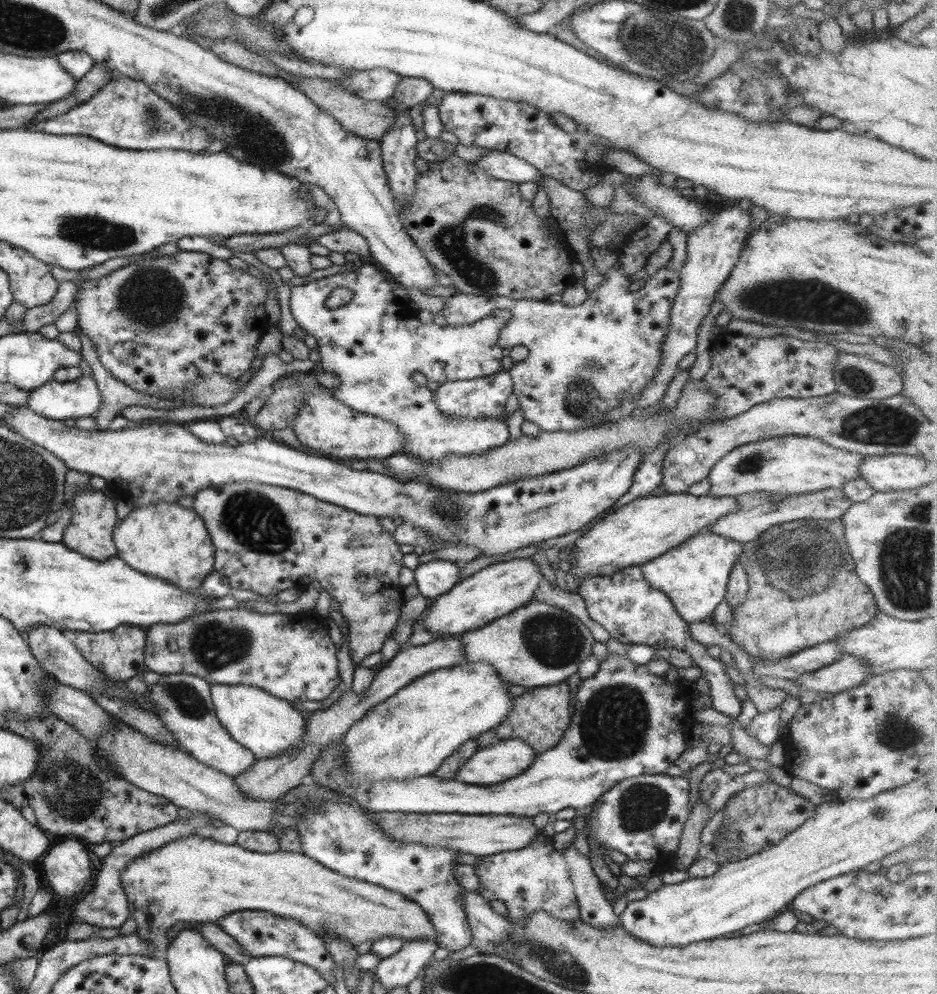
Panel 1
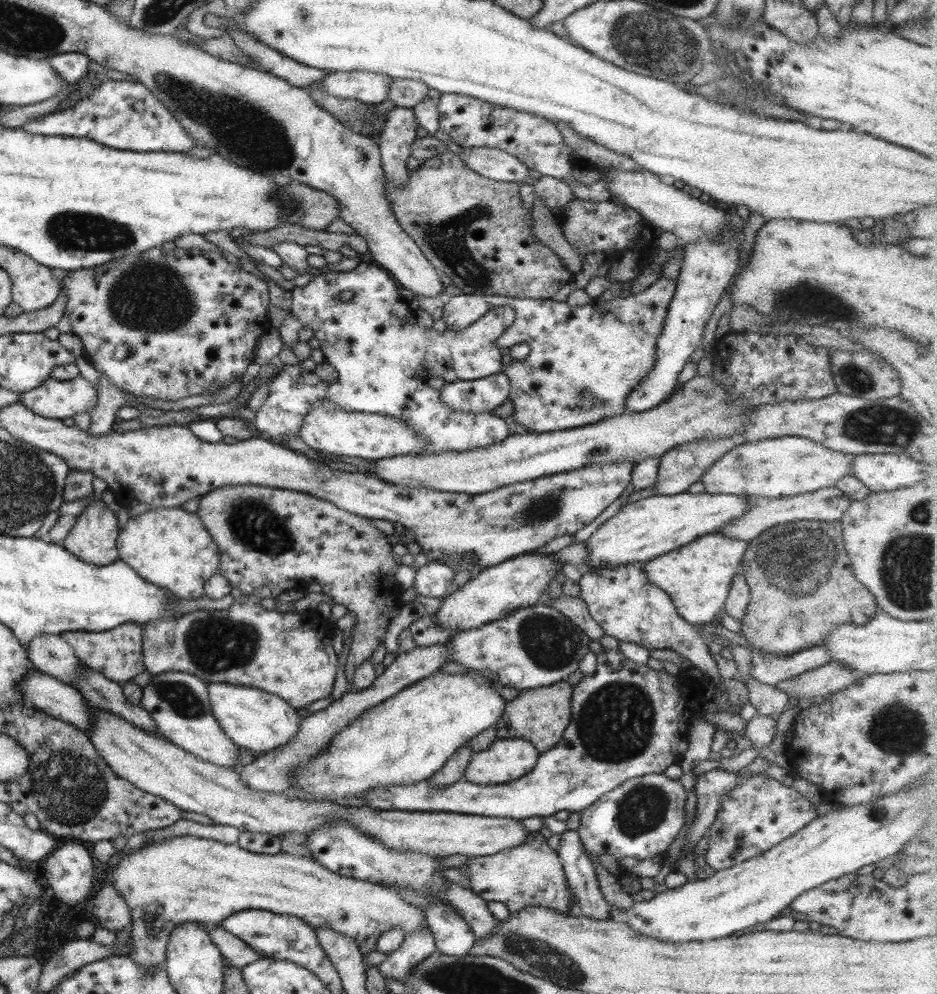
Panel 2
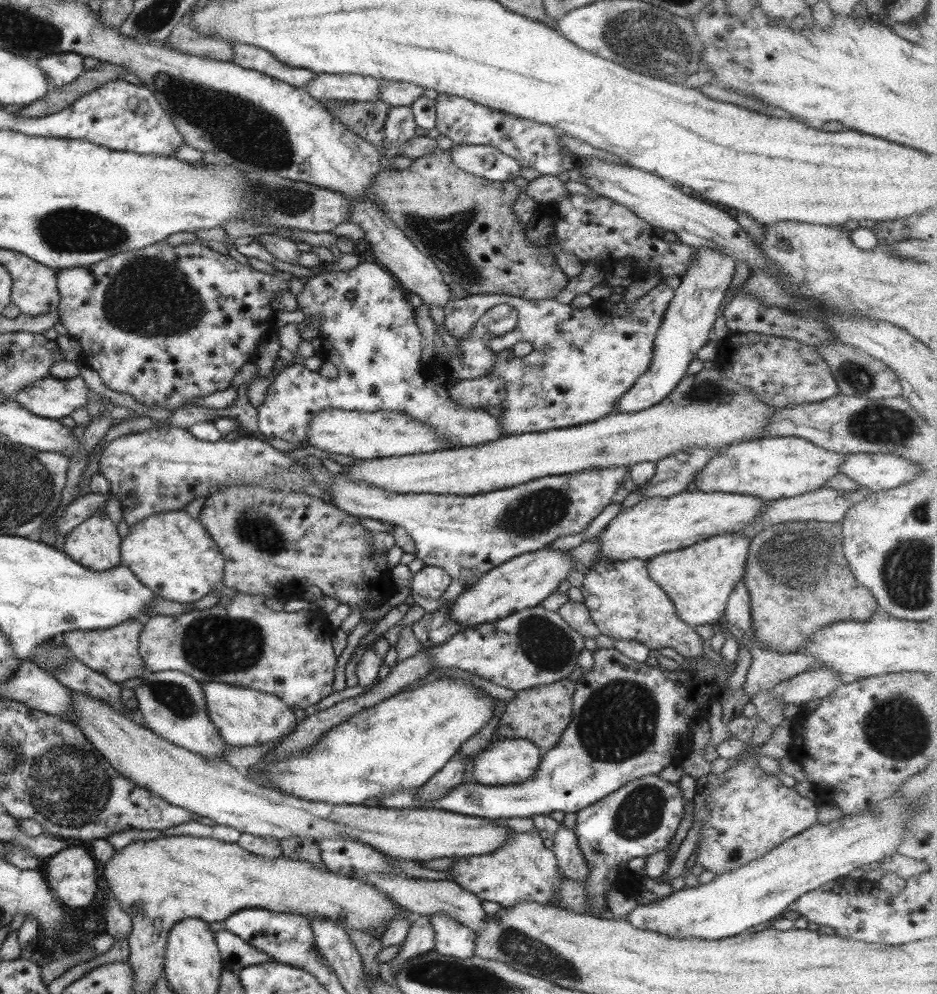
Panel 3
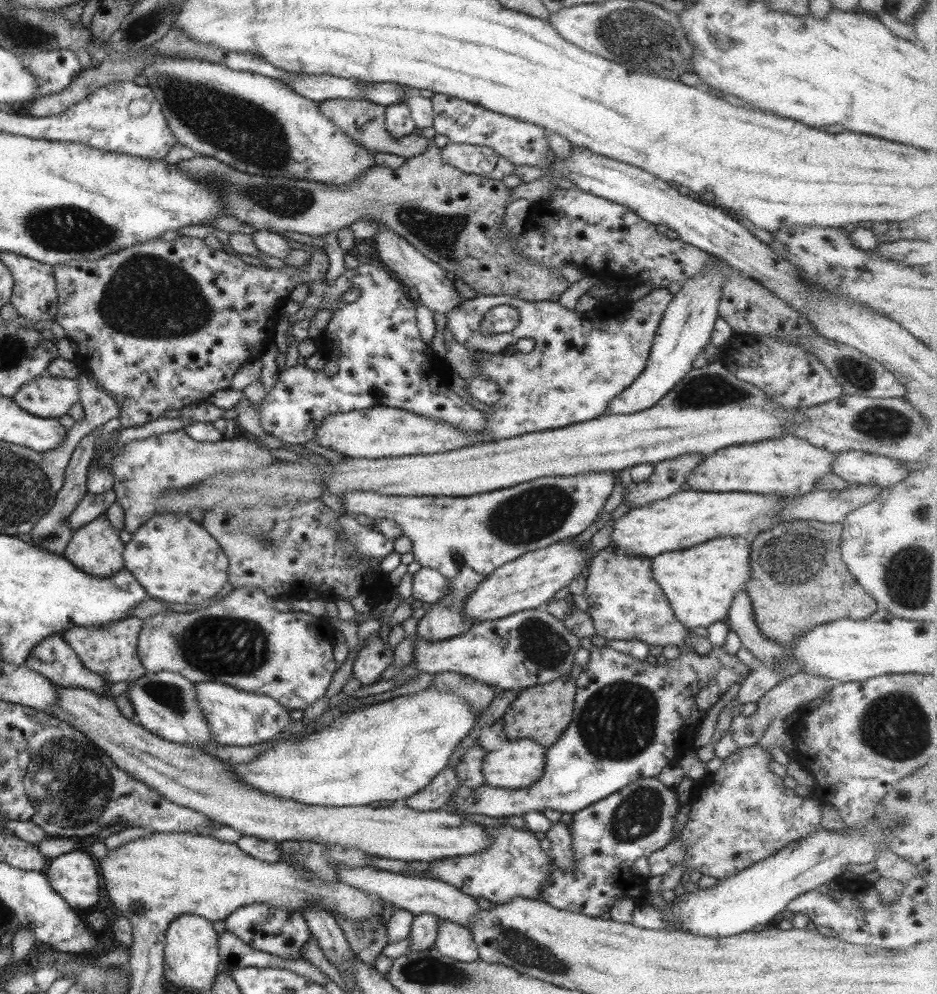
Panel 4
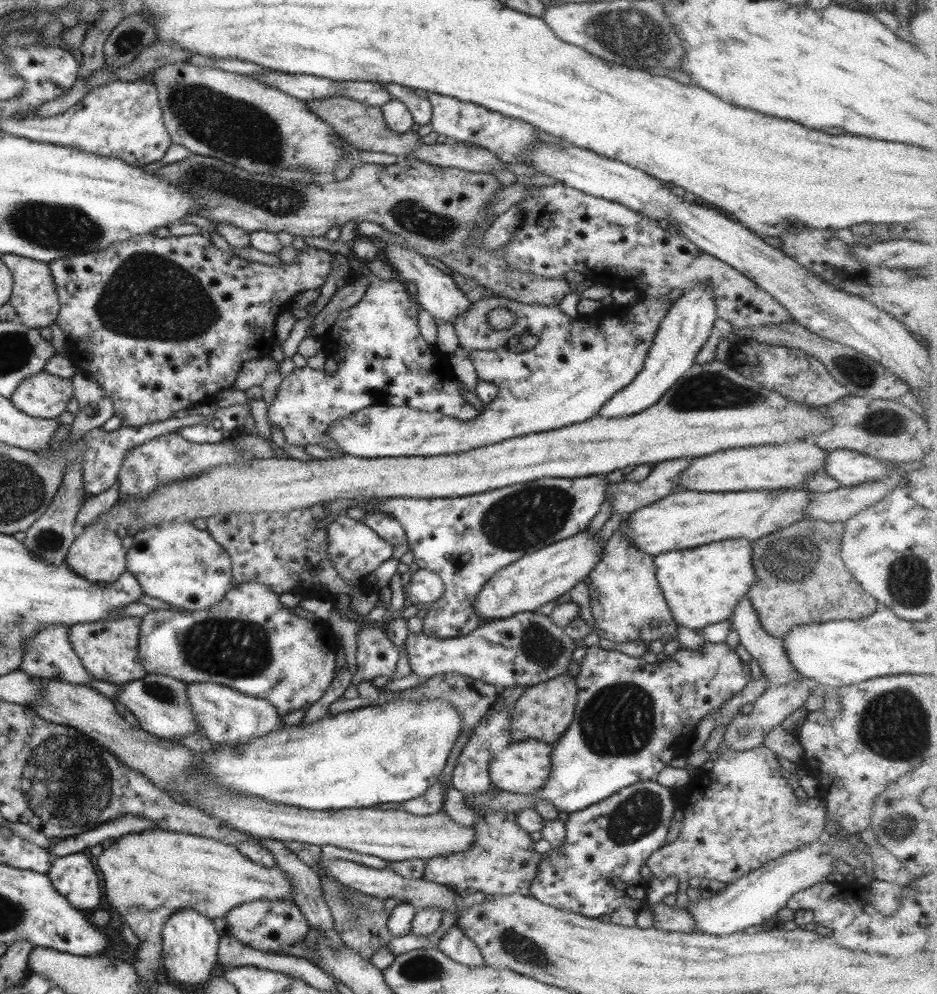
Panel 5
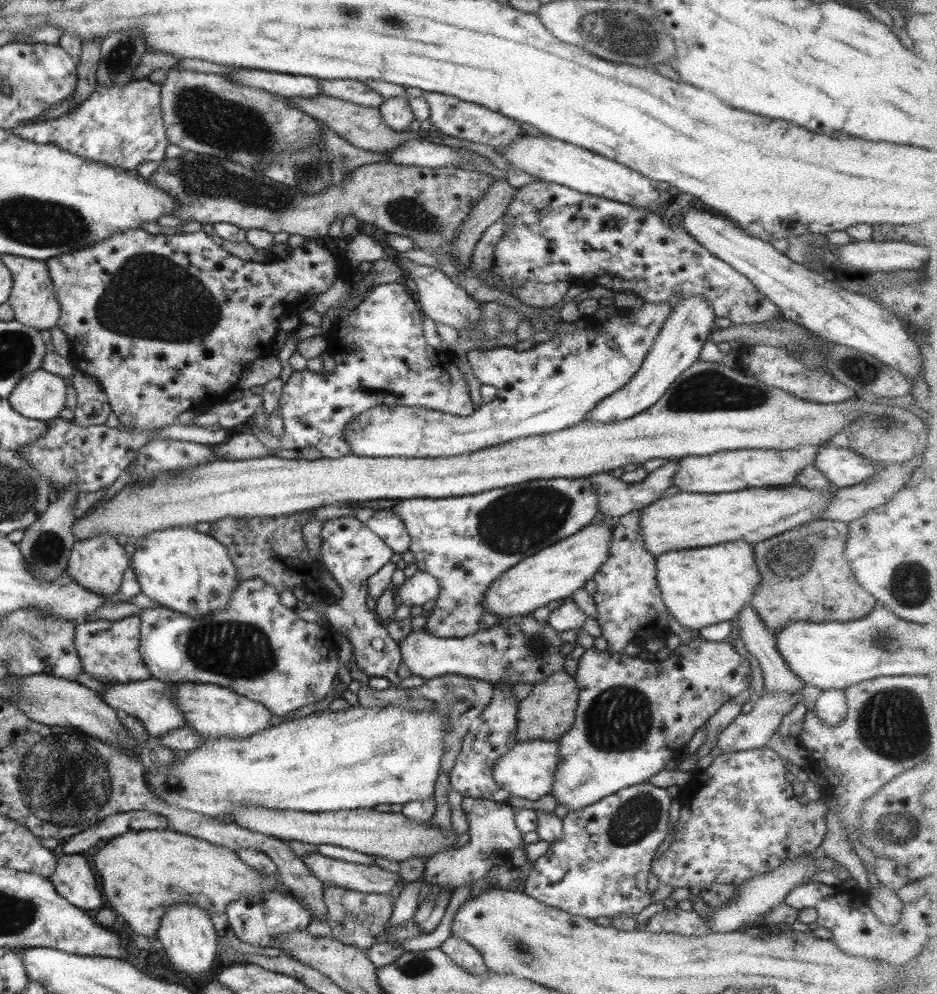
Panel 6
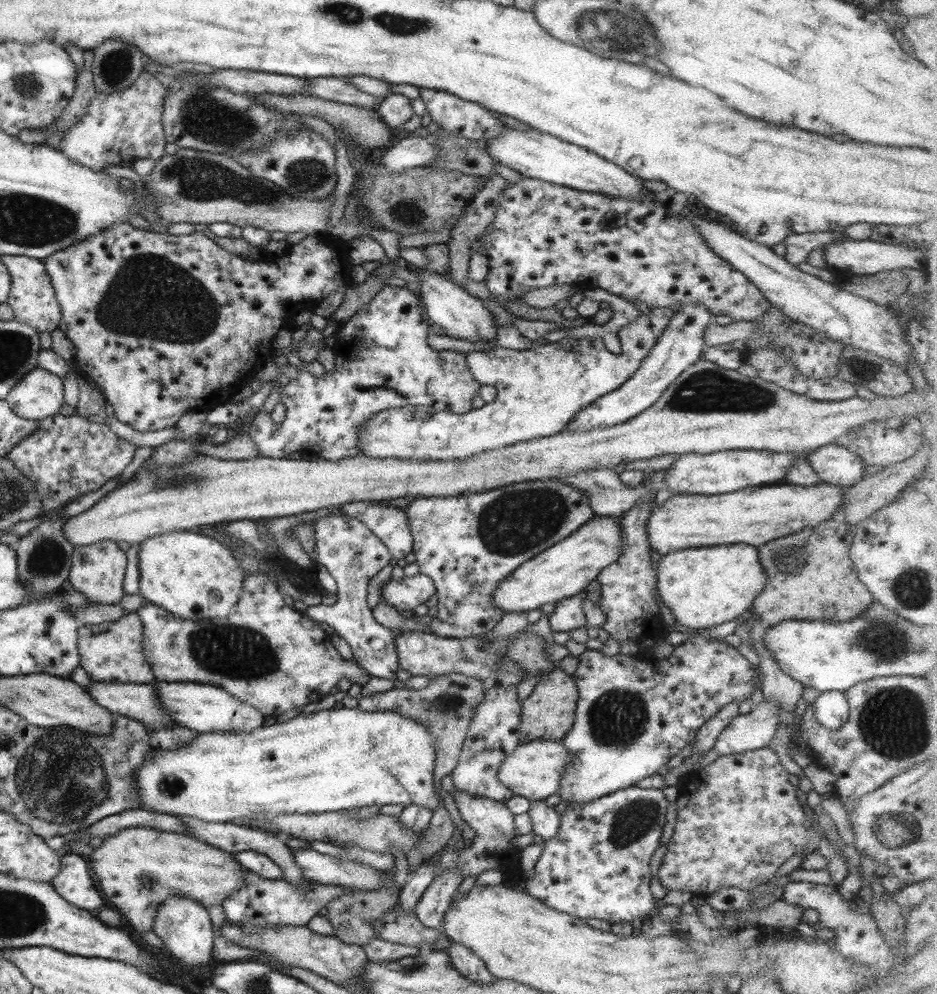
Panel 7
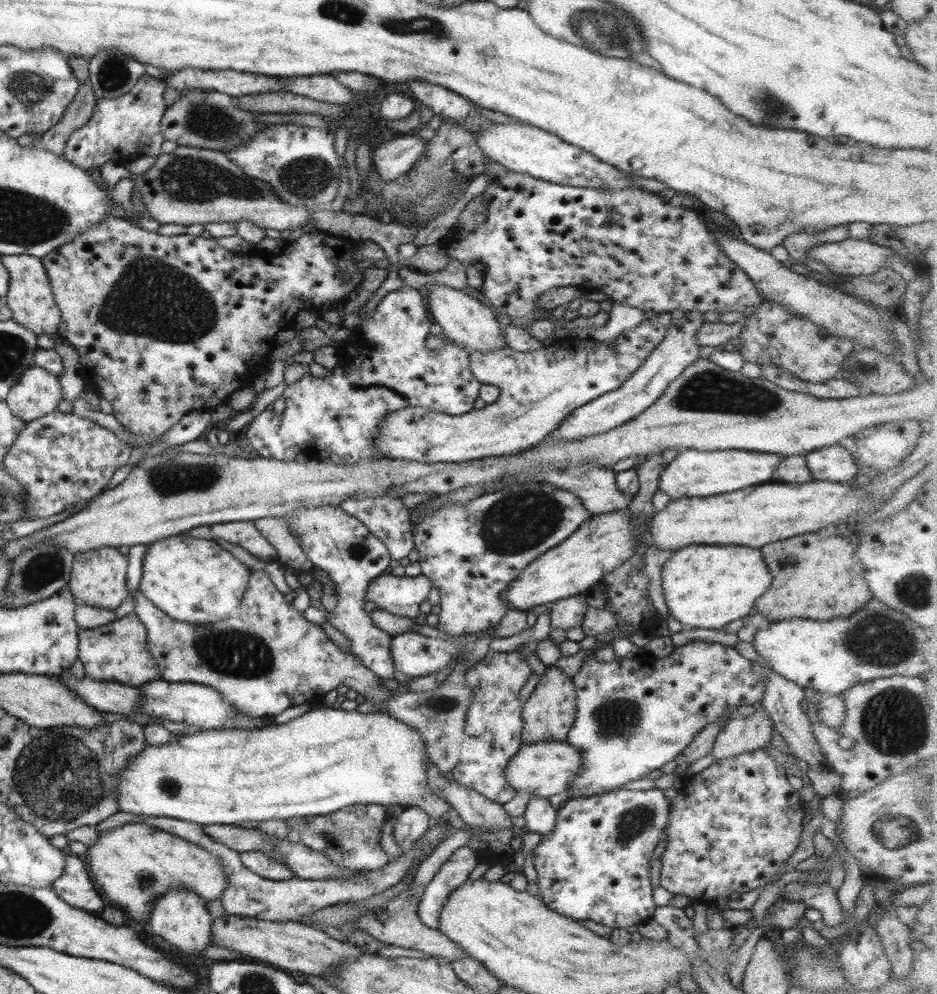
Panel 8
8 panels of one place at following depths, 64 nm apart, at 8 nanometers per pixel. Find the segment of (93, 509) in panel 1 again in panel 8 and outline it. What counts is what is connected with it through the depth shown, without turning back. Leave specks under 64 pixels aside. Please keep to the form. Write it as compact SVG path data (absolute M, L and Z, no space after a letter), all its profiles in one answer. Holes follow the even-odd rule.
M102 546L97 550L78 552L73 557L67 589L76 603L89 607L114 611L129 594L126 585L126 557L112 546Z

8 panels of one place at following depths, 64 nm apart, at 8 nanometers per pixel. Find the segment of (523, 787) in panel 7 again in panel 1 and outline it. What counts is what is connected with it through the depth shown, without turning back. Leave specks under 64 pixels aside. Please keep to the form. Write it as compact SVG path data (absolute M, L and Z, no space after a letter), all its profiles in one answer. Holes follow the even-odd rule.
M507 739L479 748L457 769L454 779L484 787L499 784L524 772L536 753L523 740Z

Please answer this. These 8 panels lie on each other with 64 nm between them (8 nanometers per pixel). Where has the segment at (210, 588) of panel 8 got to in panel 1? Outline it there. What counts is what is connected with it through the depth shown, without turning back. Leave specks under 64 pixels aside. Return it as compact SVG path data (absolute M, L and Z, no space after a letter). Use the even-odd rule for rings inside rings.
M157 503L133 509L117 522L112 542L116 556L125 561L129 568L160 578L181 590L200 589L201 582L214 565L214 547L207 535L203 520L192 509L186 509L177 503Z

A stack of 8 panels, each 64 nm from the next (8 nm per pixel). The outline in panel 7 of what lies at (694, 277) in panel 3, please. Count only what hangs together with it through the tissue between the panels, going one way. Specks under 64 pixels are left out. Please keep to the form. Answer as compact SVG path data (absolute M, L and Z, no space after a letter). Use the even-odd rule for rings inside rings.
M694 302L683 306L681 311L669 319L661 336L641 361L639 368L619 388L597 397L591 404L572 416L564 426L564 431L578 430L581 432L593 428L609 428L624 423L649 408L681 372L702 358L701 351L705 347L702 339L704 328L712 321L713 315L700 304Z

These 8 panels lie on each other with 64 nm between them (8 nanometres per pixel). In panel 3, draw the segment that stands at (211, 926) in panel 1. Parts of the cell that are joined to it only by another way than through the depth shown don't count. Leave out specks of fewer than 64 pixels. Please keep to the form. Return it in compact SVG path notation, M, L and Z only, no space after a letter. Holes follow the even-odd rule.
M221 929L214 932L215 945L218 948L222 964L222 971L239 973L241 968L253 966L253 964L265 964L275 962L267 954L259 952L253 945L245 944L238 936L228 930Z

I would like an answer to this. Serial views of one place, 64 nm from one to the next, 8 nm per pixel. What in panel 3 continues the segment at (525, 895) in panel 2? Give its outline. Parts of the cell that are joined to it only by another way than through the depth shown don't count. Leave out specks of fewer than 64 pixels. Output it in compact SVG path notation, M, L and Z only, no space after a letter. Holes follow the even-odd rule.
M537 831L515 832L491 852L479 856L464 856L446 870L450 880L463 890L472 892L479 900L497 902L501 907L512 907L519 901L554 906L554 894L562 878L552 850L545 848Z

